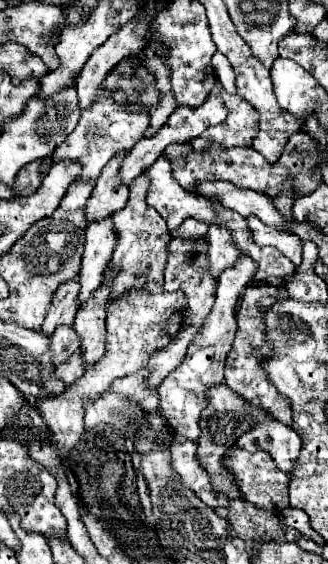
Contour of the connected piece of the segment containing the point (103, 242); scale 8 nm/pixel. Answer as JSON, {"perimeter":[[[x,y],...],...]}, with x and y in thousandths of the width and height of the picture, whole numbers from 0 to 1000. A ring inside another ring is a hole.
{"perimeter":[[[338,387],[271,397],[259,418],[265,418],[265,429],[259,429],[259,447],[253,447],[247,479],[241,479],[247,514],[235,525],[235,546],[259,543],[271,525],[284,525],[284,518],[308,507],[314,479],[332,465],[332,454],[345,450],[345,436],[357,433]]]}

